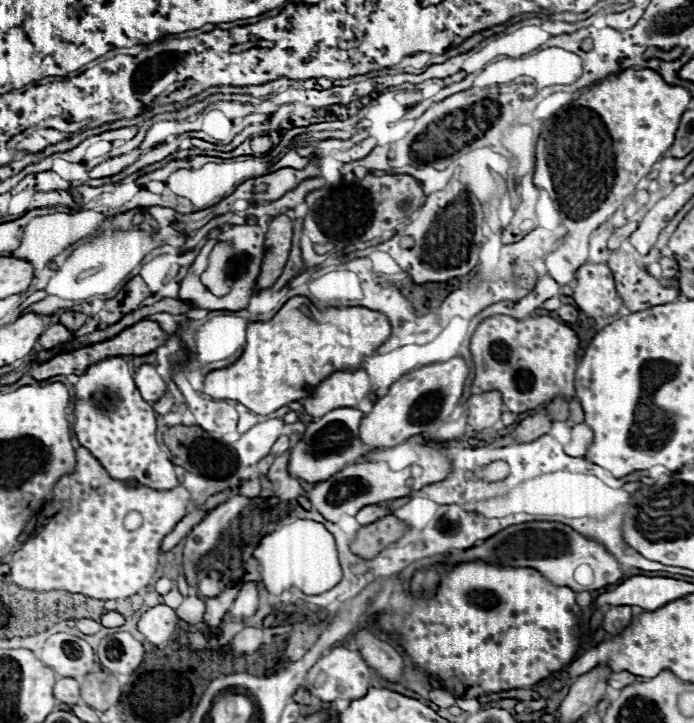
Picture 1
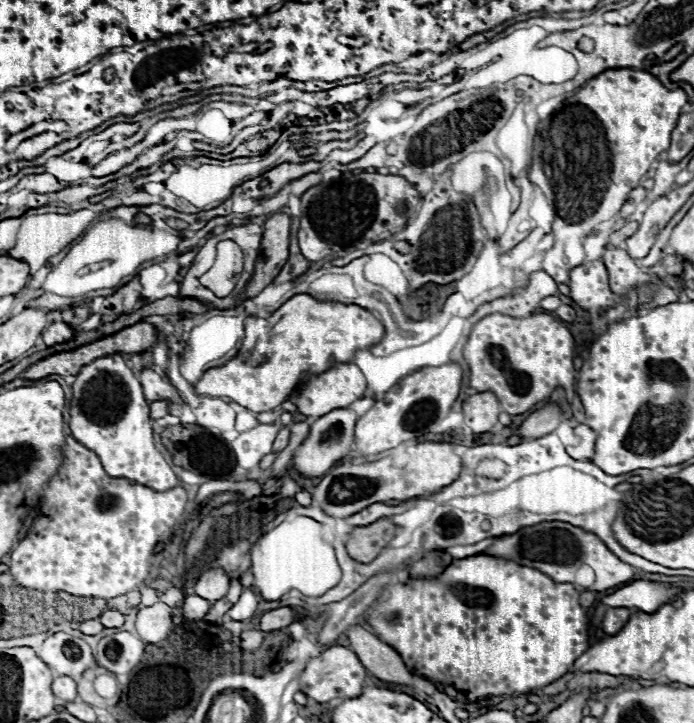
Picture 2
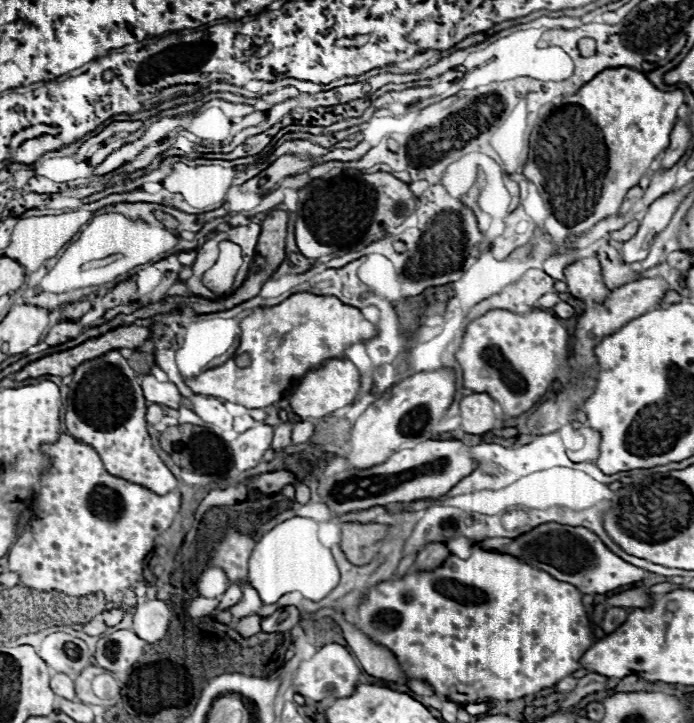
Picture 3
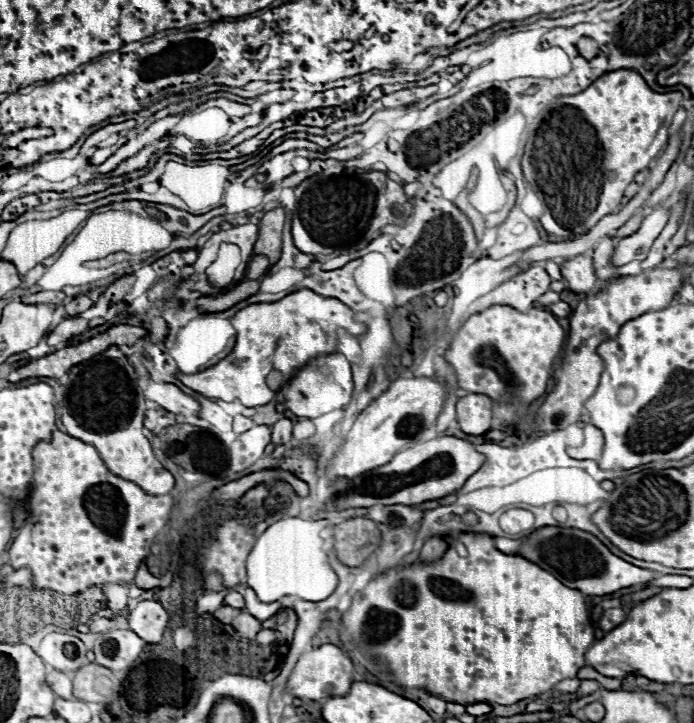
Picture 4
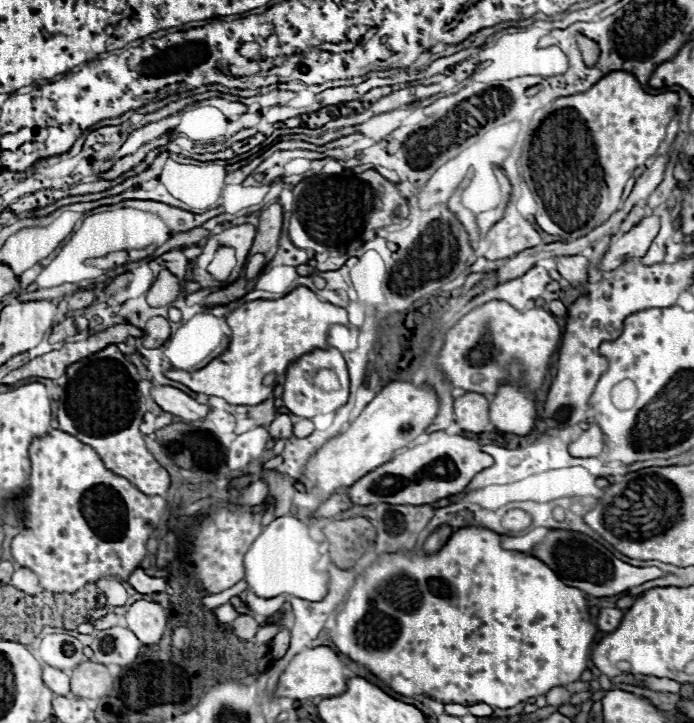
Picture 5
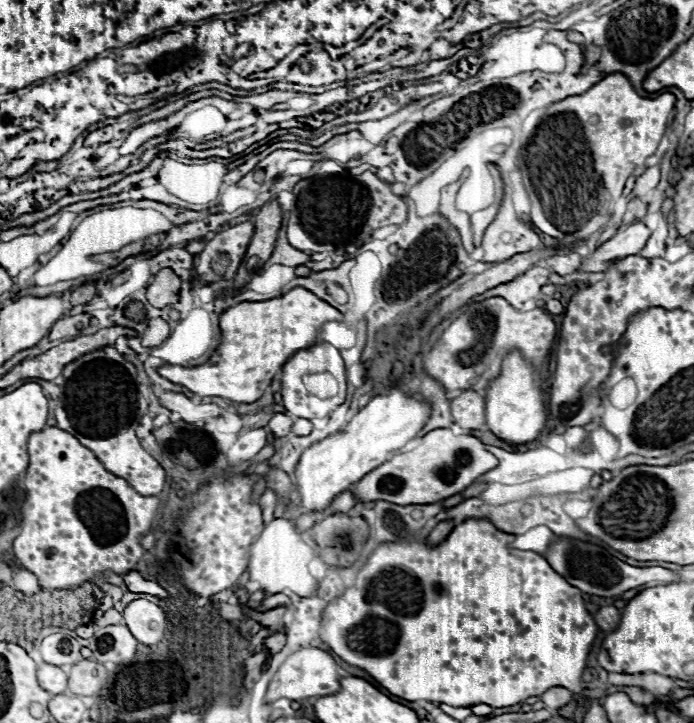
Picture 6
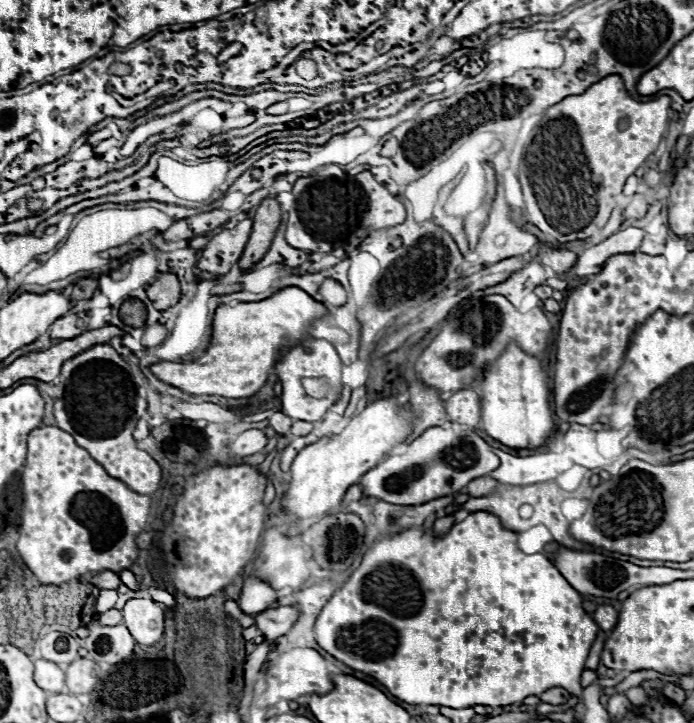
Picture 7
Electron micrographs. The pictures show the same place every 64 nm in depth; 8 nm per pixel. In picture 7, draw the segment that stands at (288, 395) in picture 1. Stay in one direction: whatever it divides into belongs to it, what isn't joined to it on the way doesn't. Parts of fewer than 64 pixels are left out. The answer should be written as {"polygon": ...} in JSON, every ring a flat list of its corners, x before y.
{"polygon":[[296,286,282,288,270,298,264,298,260,302,240,302,236,306,220,304,212,320,212,344,208,344,208,348,196,360,188,360,188,362,160,360,152,364,152,374,174,388,190,392,192,396,214,394,214,396,226,396,226,398,250,398,264,386,268,374,274,370,274,364,280,358,280,350,304,340,308,336,306,326,312,320,318,320,322,316,326,316,326,308]]}

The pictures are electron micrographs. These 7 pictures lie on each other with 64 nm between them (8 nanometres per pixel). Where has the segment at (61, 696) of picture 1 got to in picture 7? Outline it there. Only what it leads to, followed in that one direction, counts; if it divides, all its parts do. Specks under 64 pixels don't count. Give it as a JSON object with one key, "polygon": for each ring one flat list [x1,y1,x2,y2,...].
{"polygon":[[38,660,34,664,34,682,50,694,66,690,64,672,54,662,48,662,48,660]]}

